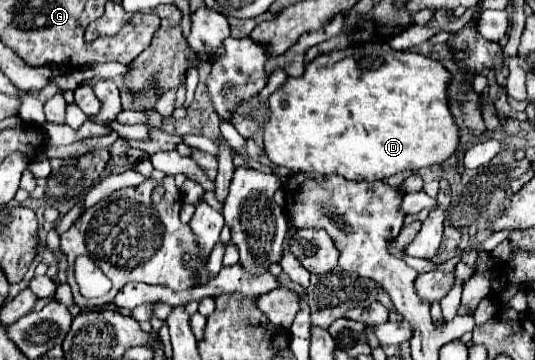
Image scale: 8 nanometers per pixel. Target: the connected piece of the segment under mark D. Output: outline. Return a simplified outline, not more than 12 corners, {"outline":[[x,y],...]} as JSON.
{"outline":[[387,42],[269,96],[293,172],[383,180],[459,148],[449,70]]}

